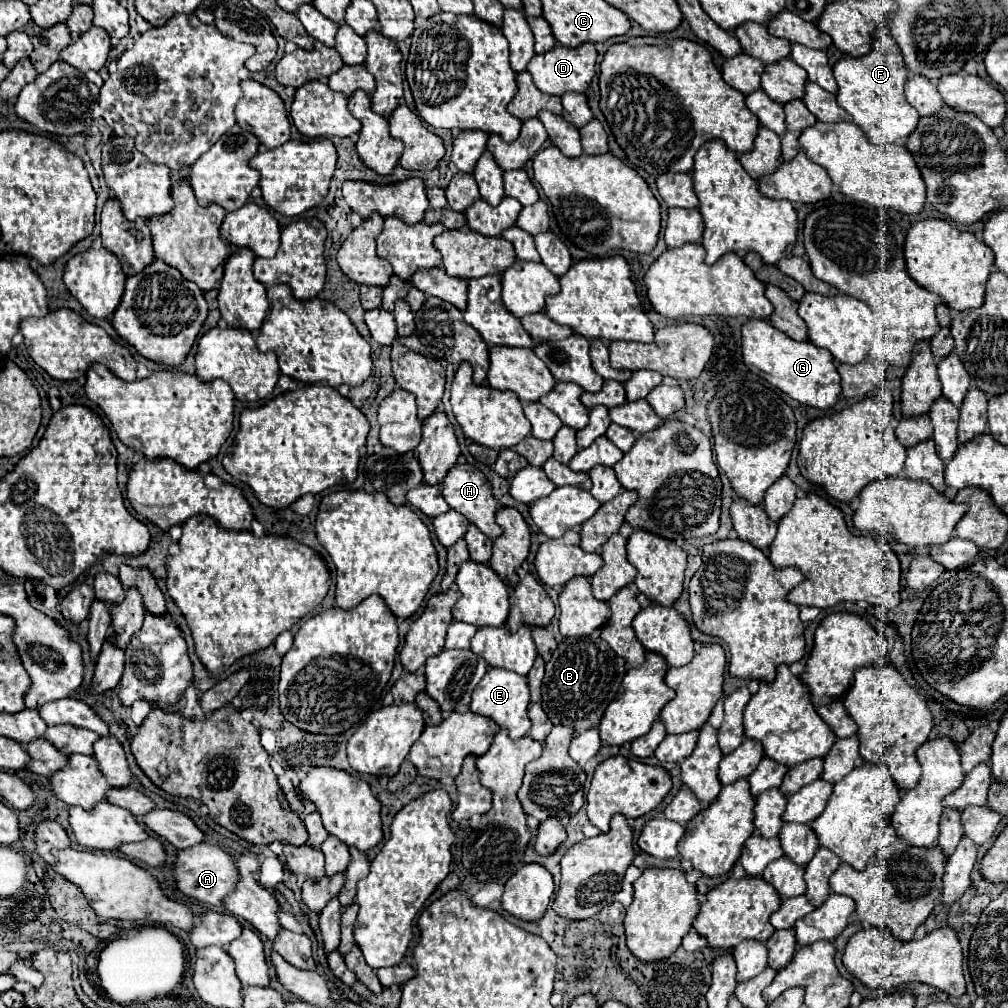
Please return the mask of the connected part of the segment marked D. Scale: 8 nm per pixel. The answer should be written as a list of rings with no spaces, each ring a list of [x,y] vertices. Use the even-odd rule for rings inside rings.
[[[584,42],[576,48],[564,48],[558,44],[544,54],[536,54],[528,64],[528,72],[532,74],[532,80],[538,90],[546,94],[562,96],[568,90],[584,92],[594,78],[594,66],[596,66],[596,46],[592,42]]]

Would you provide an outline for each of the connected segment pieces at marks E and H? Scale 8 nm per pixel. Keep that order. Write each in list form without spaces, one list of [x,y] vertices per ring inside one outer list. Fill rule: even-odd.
[[[490,668],[472,692],[470,710],[492,718],[494,722],[498,722],[500,728],[506,728],[512,738],[520,738],[520,736],[528,734],[528,730],[530,730],[528,704],[530,704],[530,692],[528,692],[526,676],[516,674],[512,670],[504,670],[504,668]]]
[[[456,464],[448,470],[442,484],[444,484],[444,498],[450,504],[450,508],[464,514],[468,518],[468,522],[476,524],[490,538],[496,538],[502,534],[502,528],[496,524],[496,500],[492,496],[492,484],[484,476],[482,470],[478,470],[472,464]]]

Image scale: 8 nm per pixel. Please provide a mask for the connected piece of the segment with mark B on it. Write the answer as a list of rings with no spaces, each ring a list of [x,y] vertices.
[[[598,630],[590,636],[564,638],[554,650],[550,662],[546,664],[542,708],[552,720],[552,724],[568,724],[574,728],[574,734],[578,736],[600,724],[600,718],[604,716],[608,704],[614,700],[624,674],[624,658],[616,656],[608,642],[600,638]]]

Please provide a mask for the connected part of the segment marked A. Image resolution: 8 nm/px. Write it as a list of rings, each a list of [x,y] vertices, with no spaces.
[[[202,842],[200,846],[192,846],[192,850],[178,852],[174,878],[176,878],[178,888],[186,896],[192,896],[192,898],[206,902],[206,904],[212,904],[212,906],[222,906],[224,898],[228,894],[232,894],[232,890],[236,890],[240,872],[238,872],[238,866],[236,866],[232,854],[228,854],[220,846],[212,846],[212,844]]]

